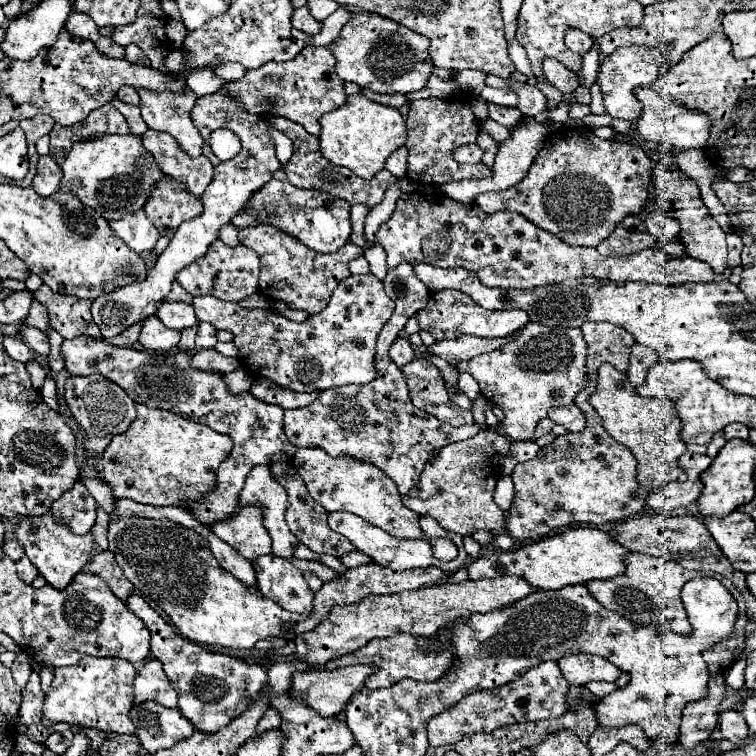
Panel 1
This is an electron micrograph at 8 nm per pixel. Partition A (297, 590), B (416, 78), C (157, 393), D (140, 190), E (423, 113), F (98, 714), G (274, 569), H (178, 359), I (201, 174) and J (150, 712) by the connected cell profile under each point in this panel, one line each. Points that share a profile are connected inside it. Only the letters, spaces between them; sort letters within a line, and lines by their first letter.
A G
B
C H
D
E
F
I
J

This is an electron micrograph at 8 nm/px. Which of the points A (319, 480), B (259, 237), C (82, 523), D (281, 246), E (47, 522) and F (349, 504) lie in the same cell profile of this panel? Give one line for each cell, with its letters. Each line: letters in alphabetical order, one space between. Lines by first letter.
A F
B D
C
E

